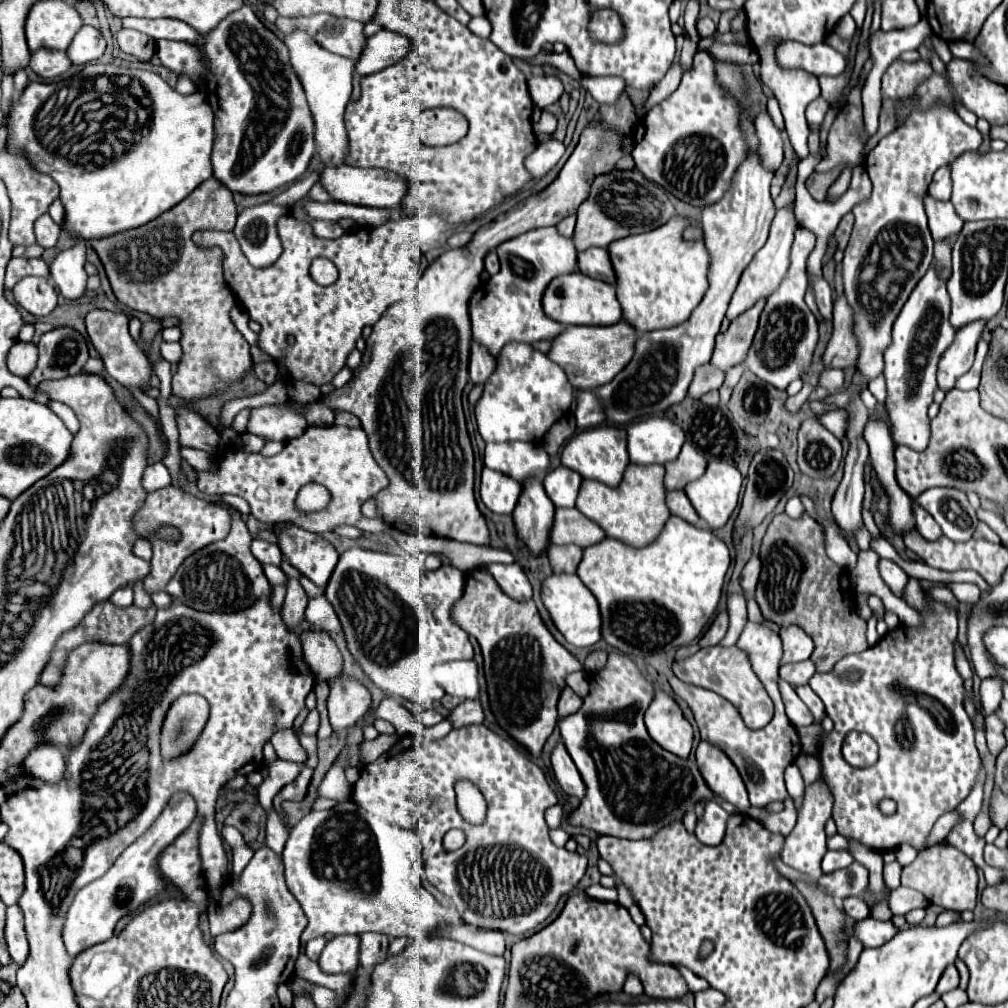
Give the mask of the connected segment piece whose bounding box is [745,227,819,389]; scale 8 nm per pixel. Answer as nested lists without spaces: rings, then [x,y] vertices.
[[[797,227],[795,241],[791,247],[791,267],[779,289],[767,299],[767,305],[761,313],[759,329],[753,339],[753,347],[749,349],[745,365],[763,381],[785,389],[793,379],[803,377],[811,363],[811,355],[815,351],[819,333],[817,321],[809,307],[805,305],[805,289],[807,289],[807,257],[815,249],[817,237],[813,231],[805,227]]]

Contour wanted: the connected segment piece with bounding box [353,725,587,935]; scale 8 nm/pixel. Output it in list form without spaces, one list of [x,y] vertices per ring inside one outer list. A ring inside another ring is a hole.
[[[467,725],[435,741],[425,737],[419,741],[411,735],[401,737],[387,753],[361,769],[359,781],[353,785],[353,801],[393,825],[417,831],[423,843],[423,861],[429,883],[453,901],[465,923],[475,927],[499,929],[513,935],[535,929],[553,913],[561,895],[577,887],[587,869],[585,855],[557,849],[549,837],[543,813],[557,803],[557,795],[549,787],[543,769],[521,745],[503,739],[485,725]],[[461,779],[477,785],[487,801],[487,821],[481,827],[465,823],[457,813],[453,787]],[[449,829],[461,829],[467,837],[465,845],[457,851],[445,851],[441,845],[443,835]]]

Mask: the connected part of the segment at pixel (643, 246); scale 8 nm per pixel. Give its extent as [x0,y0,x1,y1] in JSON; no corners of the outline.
[609,215,711,331]

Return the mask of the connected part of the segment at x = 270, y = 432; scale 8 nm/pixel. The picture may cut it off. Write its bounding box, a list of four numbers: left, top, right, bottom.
[247,405,307,441]

